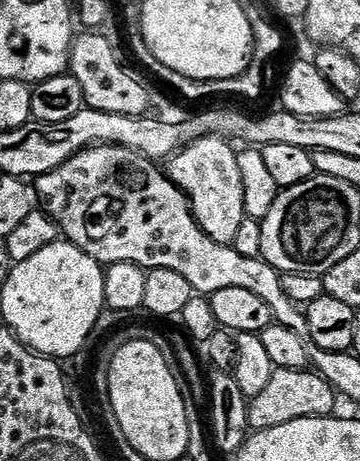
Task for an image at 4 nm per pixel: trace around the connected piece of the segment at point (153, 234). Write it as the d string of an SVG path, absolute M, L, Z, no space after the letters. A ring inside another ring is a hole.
M91 146L90 149L78 152L70 160L66 160L66 164L54 168L49 174L40 175L35 179L34 185L39 205L60 227L61 235L78 248L82 248L82 252L86 252L86 256L90 256L94 261L105 267L123 262L138 264L143 266L145 271L170 268L170 272L186 276L193 291L200 296L211 296L214 292L222 292L222 288L247 288L248 291L254 292L254 296L262 296L262 300L266 300L272 310L273 319L279 325L290 328L290 332L296 333L303 342L311 343L305 311L292 302L290 296L286 296L280 283L280 271L264 261L263 257L243 258L238 256L238 252L231 246L223 246L210 240L210 236L206 236L196 223L192 207L188 205L187 194L176 187L168 179L167 173L146 156L121 146ZM46 184L60 186L58 190L64 188L70 192L70 196L42 196ZM106 190L112 192L112 200L98 200L106 194Z

